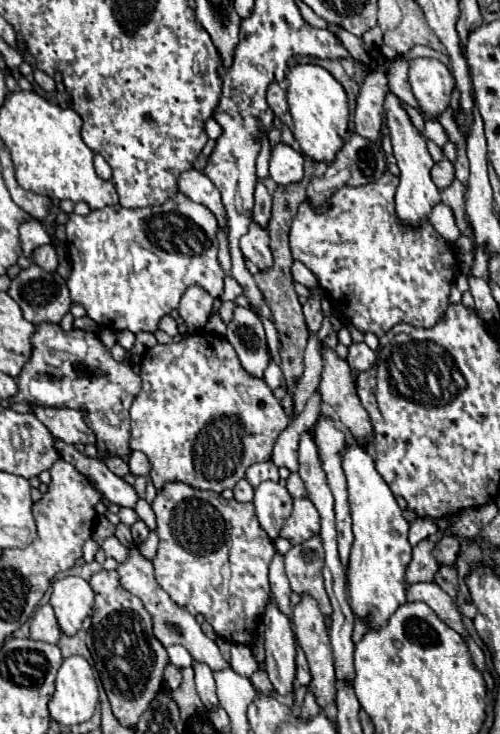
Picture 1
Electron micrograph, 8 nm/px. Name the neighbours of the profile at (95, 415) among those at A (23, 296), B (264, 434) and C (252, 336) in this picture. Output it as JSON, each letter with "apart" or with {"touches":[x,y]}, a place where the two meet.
{"A":{"touches":[45,322]},"B":{"touches":[130,407]},"C":"apart"}

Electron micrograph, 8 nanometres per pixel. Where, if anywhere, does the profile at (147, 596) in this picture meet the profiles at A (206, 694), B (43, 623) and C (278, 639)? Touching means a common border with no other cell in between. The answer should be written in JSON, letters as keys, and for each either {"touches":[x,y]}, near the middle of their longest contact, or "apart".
{"A":{"touches":[204,663]},"B":"apart","C":"apart"}

